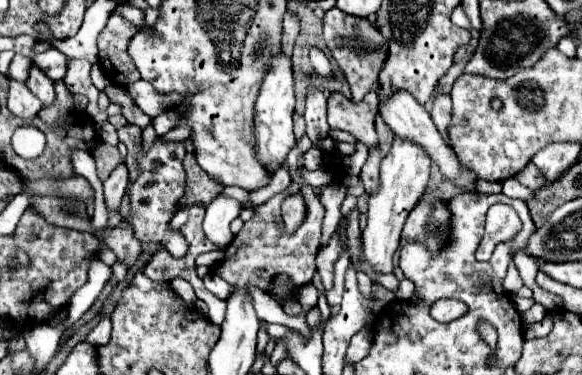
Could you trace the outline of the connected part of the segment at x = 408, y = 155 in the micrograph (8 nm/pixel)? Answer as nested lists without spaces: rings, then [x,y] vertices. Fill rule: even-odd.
[[[394,136],[392,148],[388,156],[382,160],[380,168],[380,190],[368,200],[368,226],[362,232],[364,242],[364,258],[376,274],[392,274],[394,272],[394,252],[400,246],[402,226],[406,222],[408,212],[420,200],[428,178],[430,178],[430,156],[420,144],[412,140],[402,140],[402,136]]]

